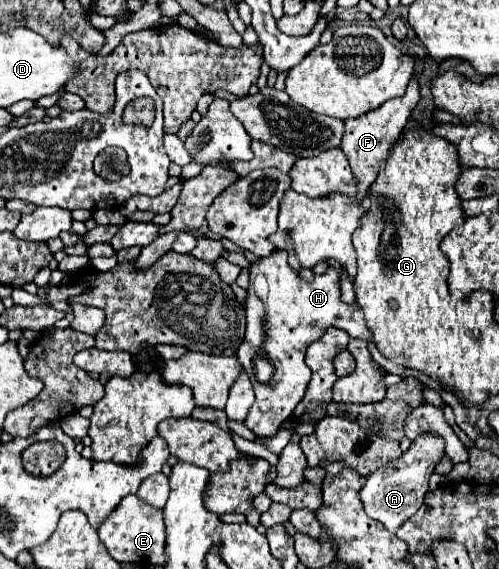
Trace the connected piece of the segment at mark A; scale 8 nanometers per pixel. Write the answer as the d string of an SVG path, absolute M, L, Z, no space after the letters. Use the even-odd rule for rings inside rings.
M422 433L416 441L410 443L408 451L404 451L398 459L386 463L366 477L362 487L362 503L364 511L370 519L380 521L388 531L396 531L404 521L408 521L424 503L424 495L428 491L428 479L434 473L434 467L446 455L444 441L436 433Z

